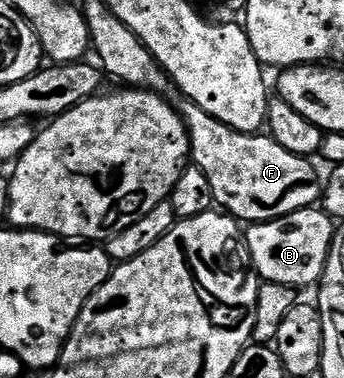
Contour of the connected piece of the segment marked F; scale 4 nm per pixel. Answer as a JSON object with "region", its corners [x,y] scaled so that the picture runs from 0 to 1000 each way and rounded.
{"region":[[[544,259],[523,270],[512,288],[549,339],[558,429],[602,458],[622,540],[680,579],[712,595],[773,590],[834,574],[834,563],[858,563],[884,548],[907,548],[936,524],[939,463],[910,444],[907,418],[823,394],[823,384],[811,384],[779,352],[721,357],[672,341]]]}

